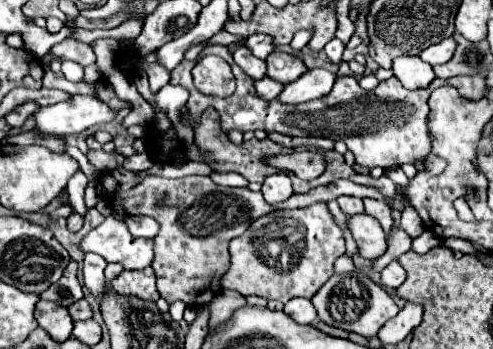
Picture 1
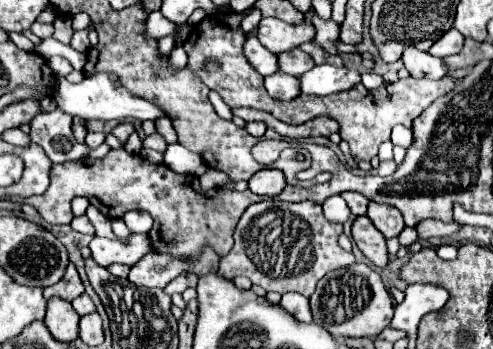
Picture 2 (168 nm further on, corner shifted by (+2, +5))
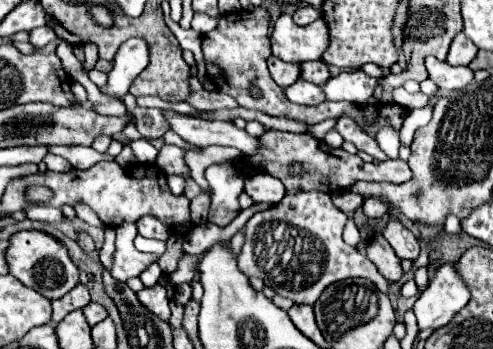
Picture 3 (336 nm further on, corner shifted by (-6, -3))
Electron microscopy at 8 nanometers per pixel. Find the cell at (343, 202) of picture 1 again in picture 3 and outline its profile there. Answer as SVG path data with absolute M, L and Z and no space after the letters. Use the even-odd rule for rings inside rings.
M366 198L362 210L364 210L364 216L378 220L388 212L388 204L384 200L380 200L380 198Z

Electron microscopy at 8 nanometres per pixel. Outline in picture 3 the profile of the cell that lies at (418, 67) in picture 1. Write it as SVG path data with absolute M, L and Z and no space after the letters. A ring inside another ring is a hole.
M432 56L426 58L426 68L430 74L430 80L438 84L440 90L460 90L468 86L474 80L474 72L466 66L450 66L448 62L440 62Z

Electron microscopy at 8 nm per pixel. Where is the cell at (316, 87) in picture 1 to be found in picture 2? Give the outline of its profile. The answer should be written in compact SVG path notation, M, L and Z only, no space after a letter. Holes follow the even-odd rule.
M320 64L308 70L306 74L302 74L298 80L302 94L326 96L326 94L350 90L360 82L360 74L356 70L336 68L332 64Z

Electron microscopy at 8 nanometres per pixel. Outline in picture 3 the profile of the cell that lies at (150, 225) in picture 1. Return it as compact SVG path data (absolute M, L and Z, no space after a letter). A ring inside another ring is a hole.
M144 216L136 222L138 226L138 234L144 236L144 238L156 238L156 240L168 240L172 230L168 228L168 224L164 224L162 220L154 218L154 216Z

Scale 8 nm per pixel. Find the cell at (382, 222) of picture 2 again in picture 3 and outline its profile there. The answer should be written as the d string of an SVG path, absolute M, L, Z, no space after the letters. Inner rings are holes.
M390 220L382 234L388 240L388 244L394 248L398 258L412 260L412 262L418 258L418 254L420 254L418 238L400 220Z

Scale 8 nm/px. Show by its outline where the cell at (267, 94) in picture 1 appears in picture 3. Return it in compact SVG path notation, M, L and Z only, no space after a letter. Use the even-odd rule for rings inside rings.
M302 78L296 84L288 86L284 92L286 92L288 100L292 100L296 104L320 104L326 100L322 86L316 86L312 82L302 80Z

